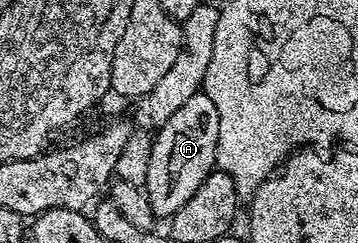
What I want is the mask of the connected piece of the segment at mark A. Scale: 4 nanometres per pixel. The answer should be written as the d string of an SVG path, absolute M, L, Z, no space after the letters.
M205 90L198 91L157 129L152 146L152 159L148 162L145 190L152 202L155 217L169 218L200 190L210 173L215 171L220 138L220 114Z

